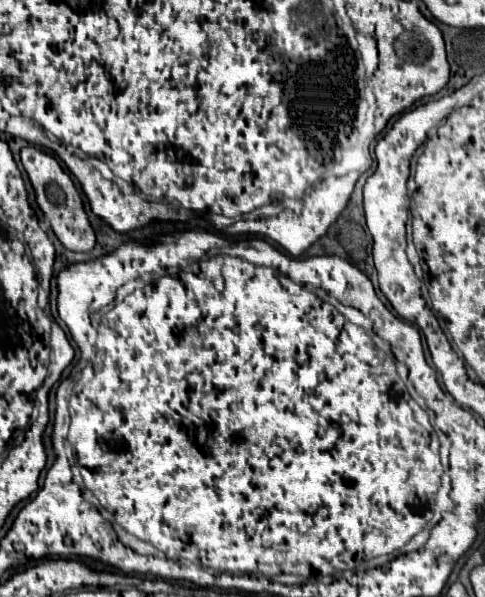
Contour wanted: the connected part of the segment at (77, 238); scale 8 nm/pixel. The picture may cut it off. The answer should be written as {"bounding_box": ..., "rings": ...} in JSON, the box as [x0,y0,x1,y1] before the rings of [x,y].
{"bounding_box":[20,146,94,252],"rings":[[[26,146],[20,152],[20,160],[22,166],[30,178],[30,184],[34,188],[36,194],[36,204],[38,208],[44,212],[44,216],[48,218],[54,234],[58,236],[58,240],[72,252],[88,252],[94,248],[94,230],[88,222],[86,210],[84,210],[84,202],[82,196],[78,192],[78,188],[74,186],[70,174],[66,174],[62,170],[62,166],[58,164],[58,160],[46,152],[42,152],[36,146]]]}

